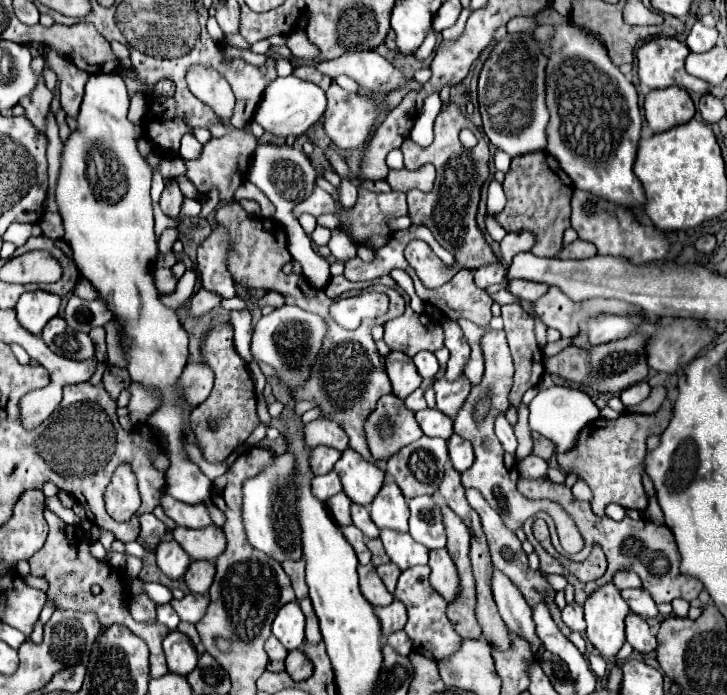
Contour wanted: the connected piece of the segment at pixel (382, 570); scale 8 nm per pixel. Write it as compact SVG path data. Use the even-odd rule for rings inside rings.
M388 562L388 564L384 564L384 566L378 566L378 574L380 574L380 578L384 580L388 592L394 594L394 590L396 590L396 582L398 582L398 576L402 574L402 570L396 568L396 564Z

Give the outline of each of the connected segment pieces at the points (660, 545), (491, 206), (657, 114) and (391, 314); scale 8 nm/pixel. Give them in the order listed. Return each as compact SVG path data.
M520 478L518 482L518 490L530 498L530 500L552 500L556 504L560 504L574 520L574 524L578 526L582 538L584 538L584 548L580 550L580 554L576 554L576 560L584 560L588 554L590 554L590 546L592 542L598 542L608 558L608 570L602 578L594 580L594 582L580 582L576 580L576 576L572 576L554 556L550 556L548 552L540 545L540 543L534 538L530 526L532 526L532 520L526 520L524 522L524 532L526 532L526 538L530 540L533 538L532 546L534 546L534 552L540 556L540 570L546 572L546 574L562 574L570 584L574 584L576 588L576 602L578 604L584 604L584 600L590 596L590 592L606 582L612 580L612 574L620 568L628 568L628 570L634 570L640 580L642 580L642 586L650 592L650 596L654 598L656 604L662 604L662 602L672 602L674 598L682 598L682 600L696 600L698 594L702 592L702 584L700 580L696 580L694 576L688 576L688 574L682 574L680 572L680 552L676 548L676 540L672 536L672 532L666 528L666 526L658 526L658 524L652 524L650 520L632 520L630 516L626 516L624 520L616 522L608 516L604 518L596 518L590 510L590 504L588 502L580 502L572 496L570 488L566 488L564 484L554 484L550 480L526 480L526 478Z
M492 180L488 186L488 212L498 214L506 204L506 196L502 190L502 184L498 180Z
M672 86L652 90L644 100L644 112L652 132L664 132L672 126L688 122L696 114L696 108L684 88Z
M376 284L374 290L376 290L376 292L384 292L384 294L390 298L390 308L388 308L388 312L386 312L384 316L376 318L374 324L386 324L388 320L392 320L392 318L396 318L396 316L400 316L400 314L404 312L404 298L402 298L396 290L386 288L386 286L380 286L380 284Z

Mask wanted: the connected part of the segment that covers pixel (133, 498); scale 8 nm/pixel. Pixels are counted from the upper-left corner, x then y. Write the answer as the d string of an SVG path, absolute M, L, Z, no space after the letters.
M122 464L114 472L104 498L106 498L106 510L114 520L126 522L134 516L134 512L140 506L140 494L136 488L136 476L132 474L128 464Z

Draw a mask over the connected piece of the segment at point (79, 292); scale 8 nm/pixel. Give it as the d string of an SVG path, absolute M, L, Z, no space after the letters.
M78 280L76 282L76 288L72 290L72 294L74 296L78 296L78 298L82 298L82 300L96 300L98 296L96 296L96 290L90 286L90 282L88 280Z

